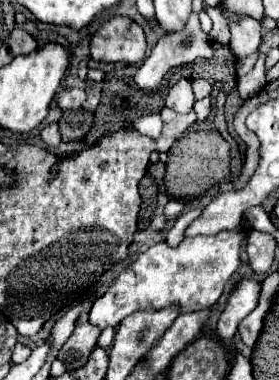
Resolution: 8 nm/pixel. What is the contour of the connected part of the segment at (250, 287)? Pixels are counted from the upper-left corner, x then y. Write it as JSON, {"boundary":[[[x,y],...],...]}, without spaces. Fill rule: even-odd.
{"boundary":[[[242,279],[228,297],[228,305],[218,319],[218,337],[224,345],[230,345],[238,323],[256,307],[260,295],[260,283],[254,279]]]}

